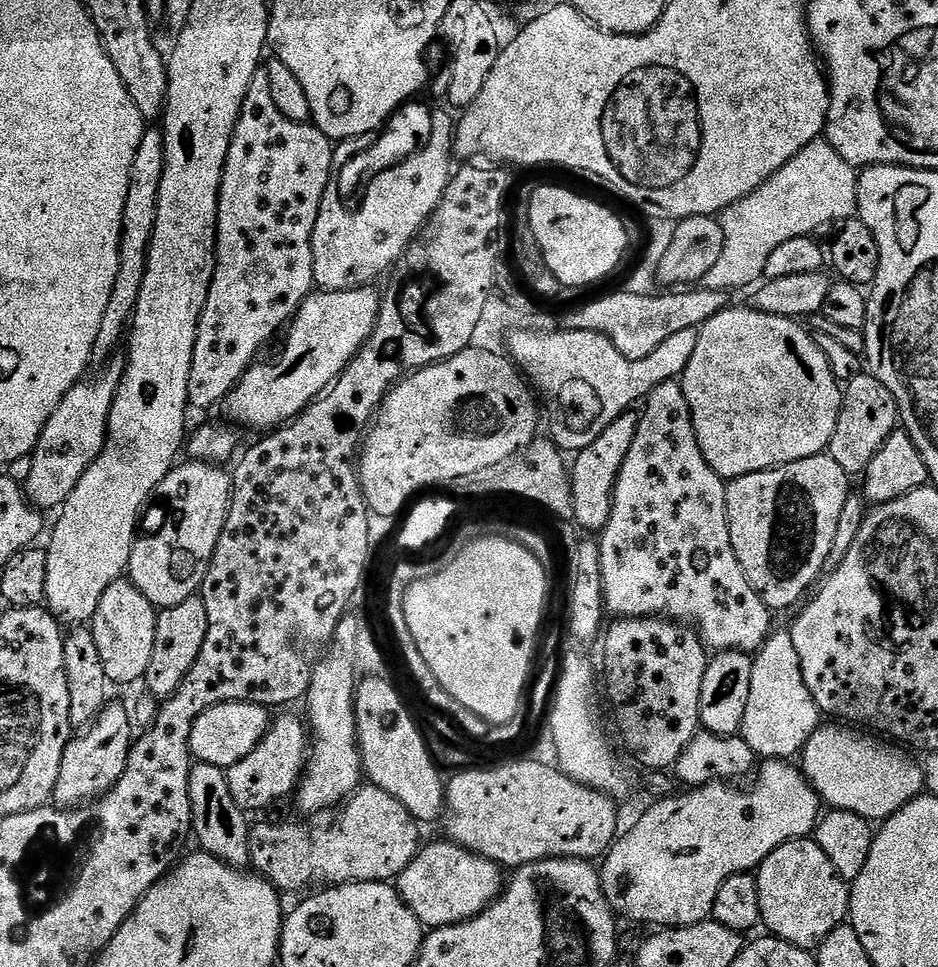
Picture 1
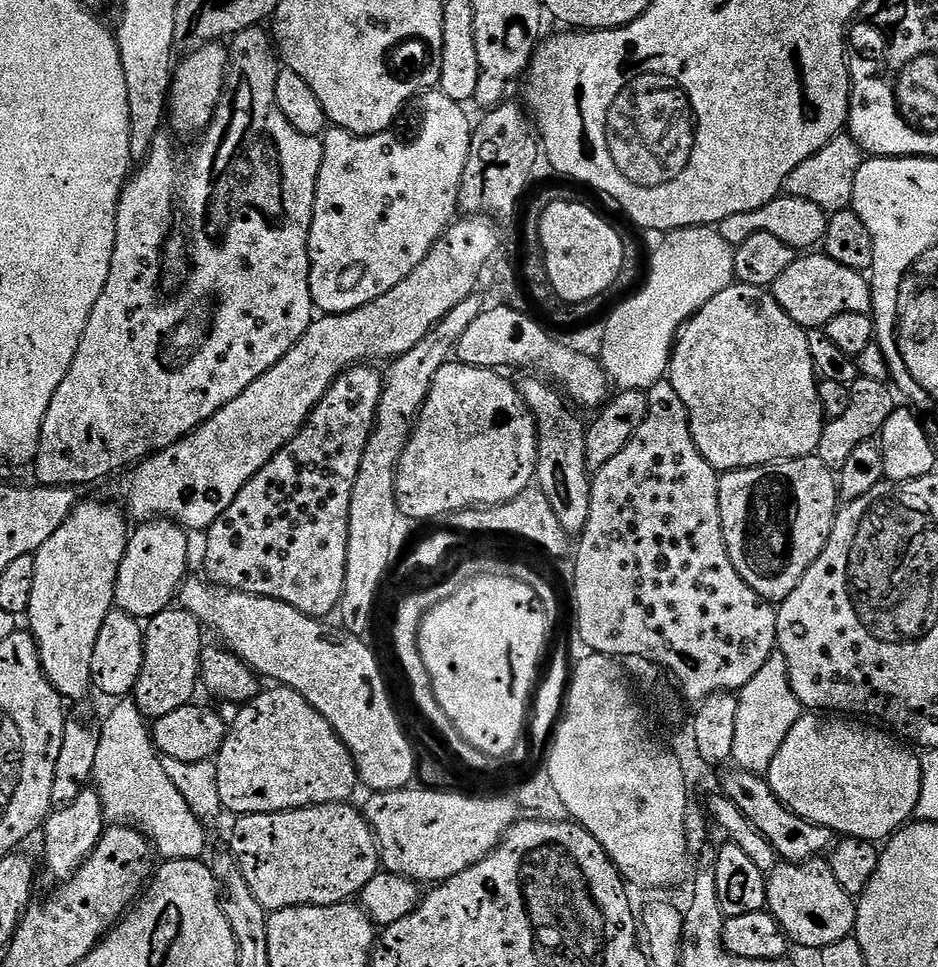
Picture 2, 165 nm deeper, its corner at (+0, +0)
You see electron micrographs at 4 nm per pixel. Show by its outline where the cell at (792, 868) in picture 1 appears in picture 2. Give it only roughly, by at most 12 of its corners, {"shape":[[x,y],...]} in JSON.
{"shape":[[824,858],[781,863],[768,904],[793,945],[856,931],[857,901]]}

